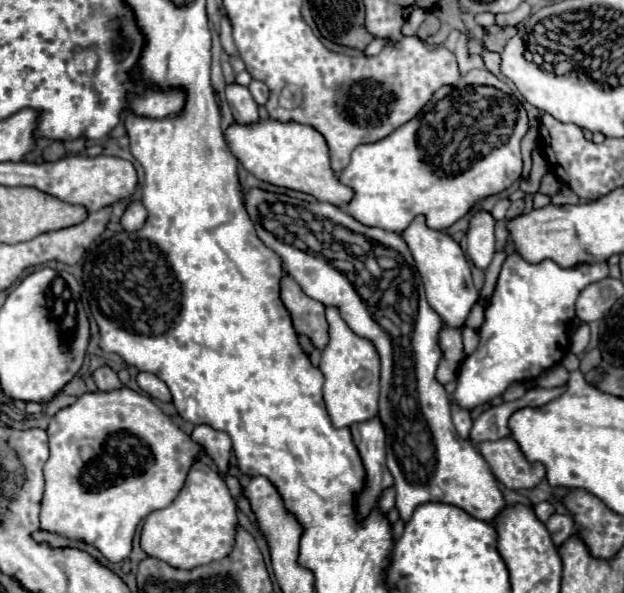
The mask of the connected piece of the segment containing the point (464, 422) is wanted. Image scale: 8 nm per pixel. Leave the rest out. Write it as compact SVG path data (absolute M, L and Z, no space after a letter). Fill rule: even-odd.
M453 406L453 424L455 424L455 430L457 430L457 434L459 434L461 438L471 440L471 438L469 438L469 432L471 432L473 420L471 420L471 416L469 416L467 410L459 410L459 408Z

